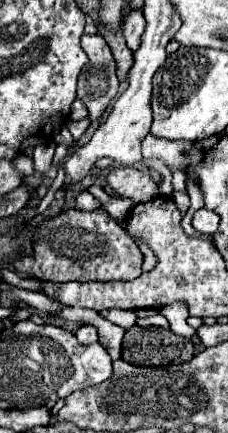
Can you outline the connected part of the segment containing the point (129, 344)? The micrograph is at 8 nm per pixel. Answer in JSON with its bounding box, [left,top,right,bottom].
[121,325,193,365]

